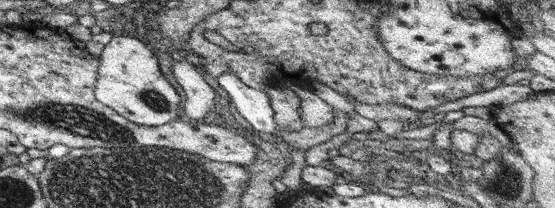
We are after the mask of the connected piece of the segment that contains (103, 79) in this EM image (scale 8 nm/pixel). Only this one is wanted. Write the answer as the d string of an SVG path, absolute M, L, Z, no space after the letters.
M112 37L104 45L97 65L94 97L118 116L142 126L160 126L172 122L180 113L180 95L160 74L158 61L137 38Z

